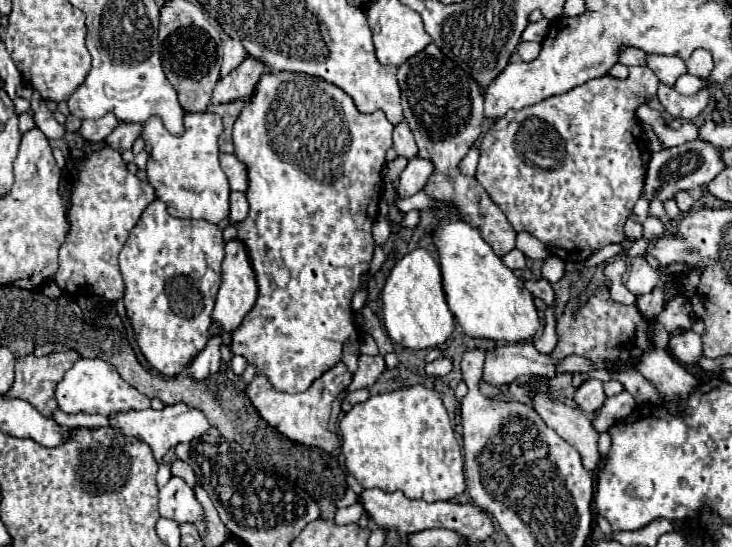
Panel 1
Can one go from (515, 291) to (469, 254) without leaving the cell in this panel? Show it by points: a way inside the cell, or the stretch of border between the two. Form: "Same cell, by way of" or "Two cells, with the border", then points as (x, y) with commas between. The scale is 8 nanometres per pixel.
Same cell, by way of (484, 288)

